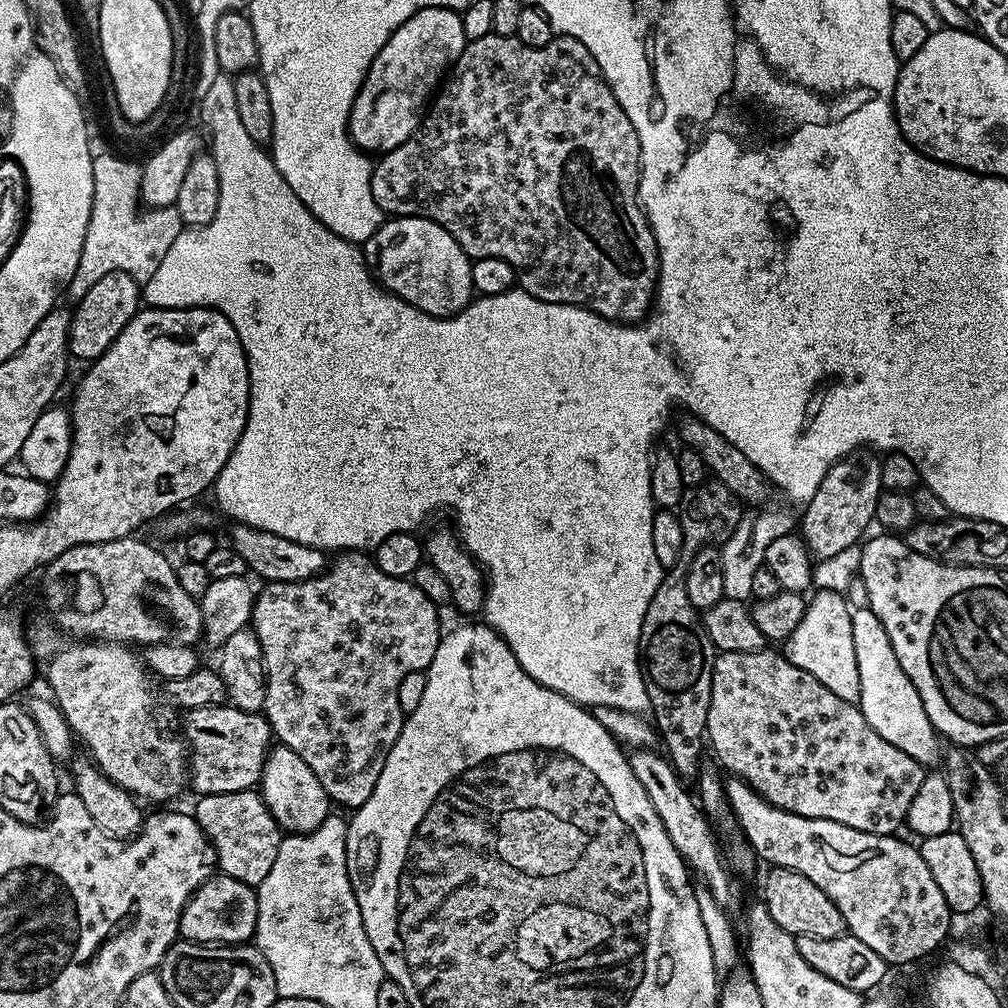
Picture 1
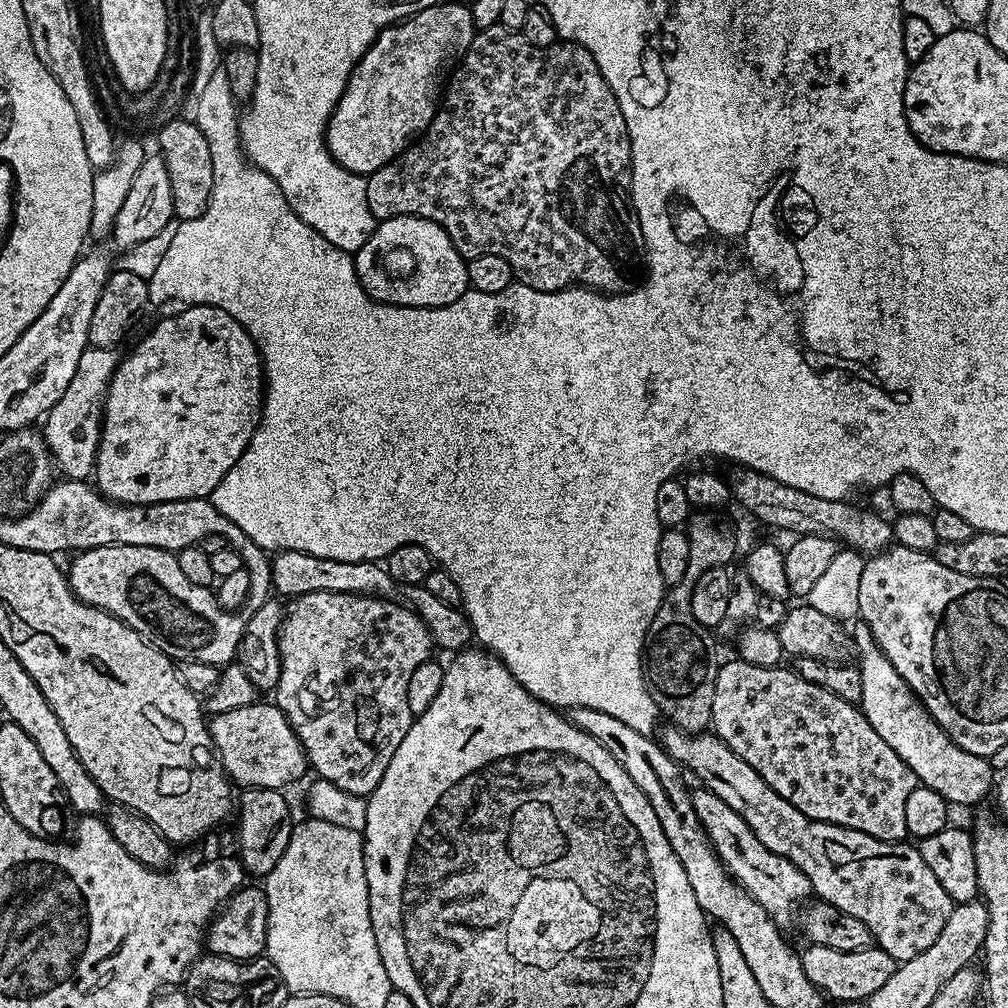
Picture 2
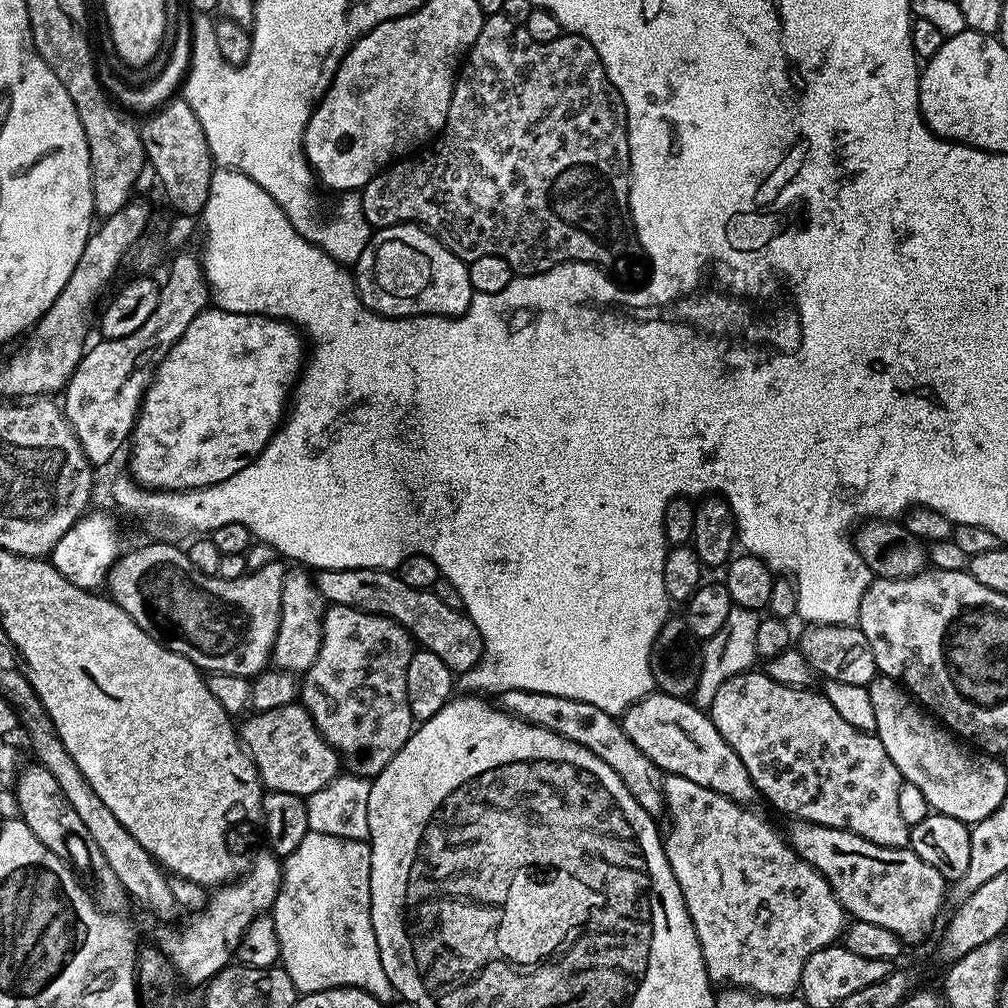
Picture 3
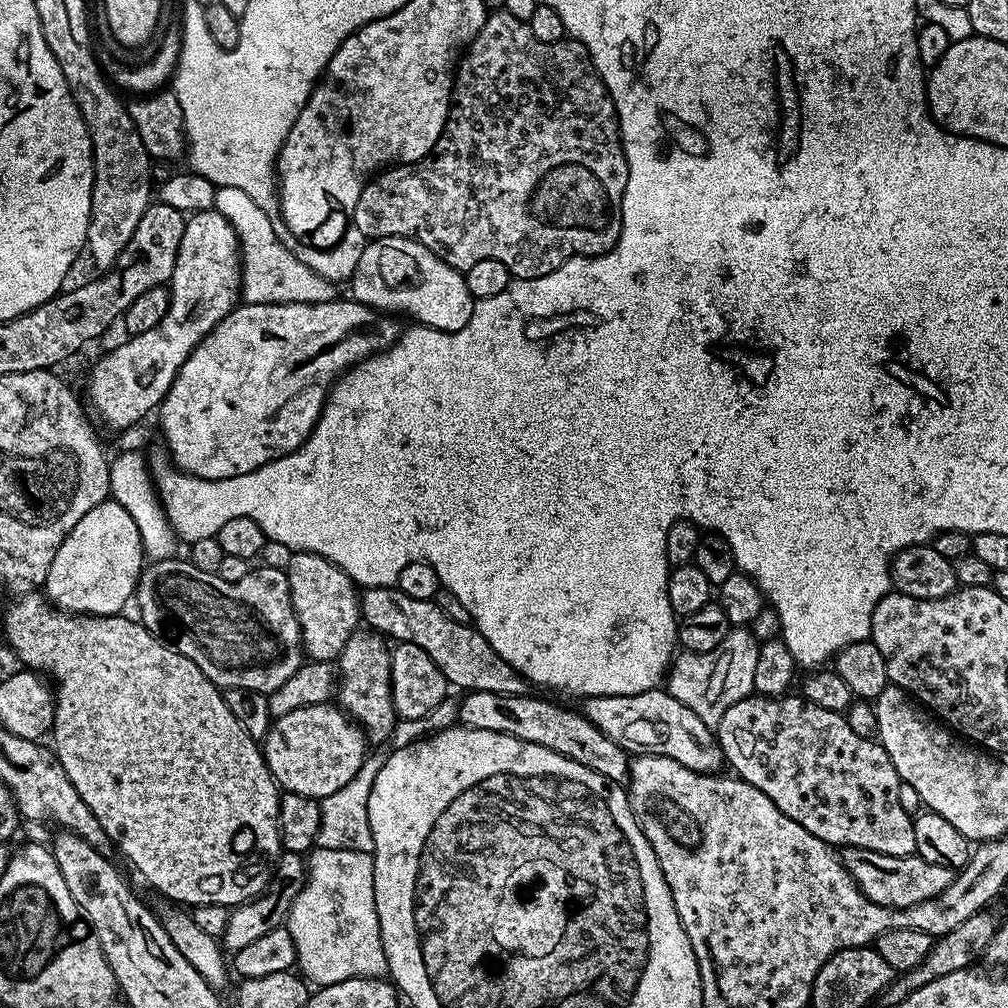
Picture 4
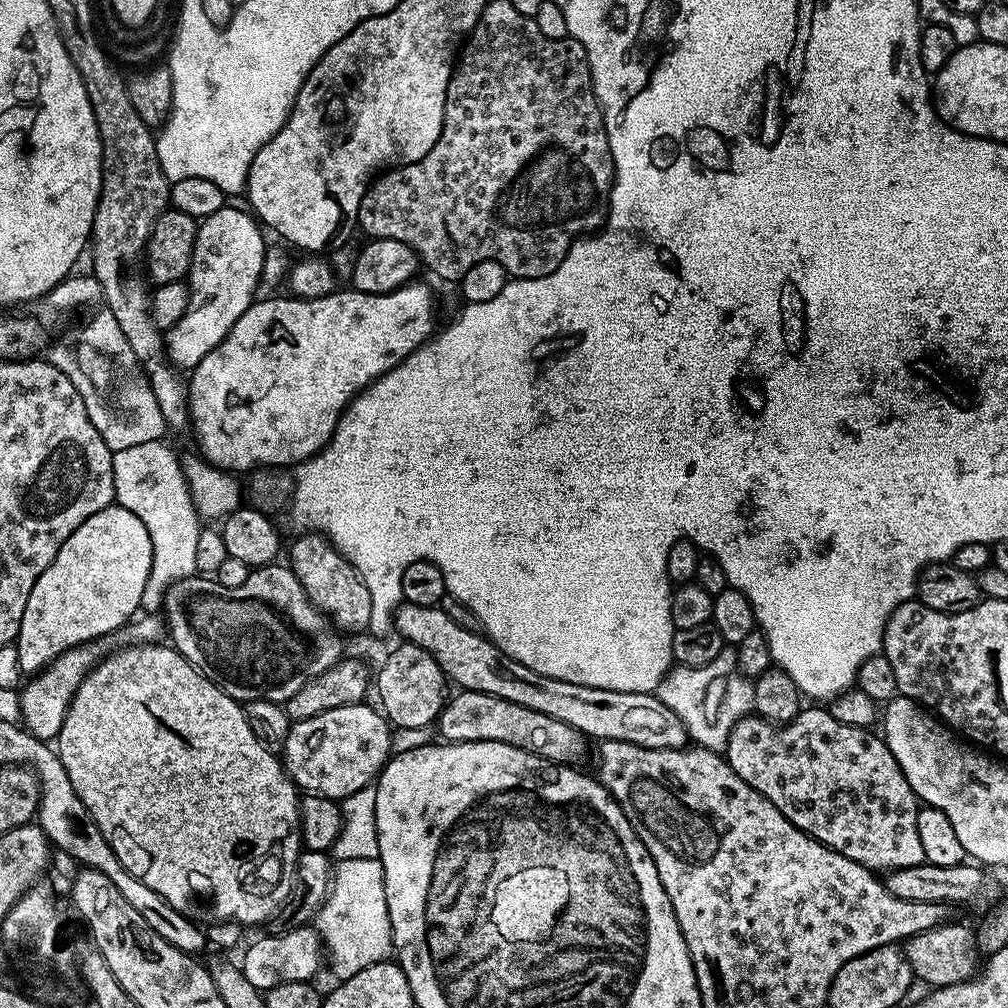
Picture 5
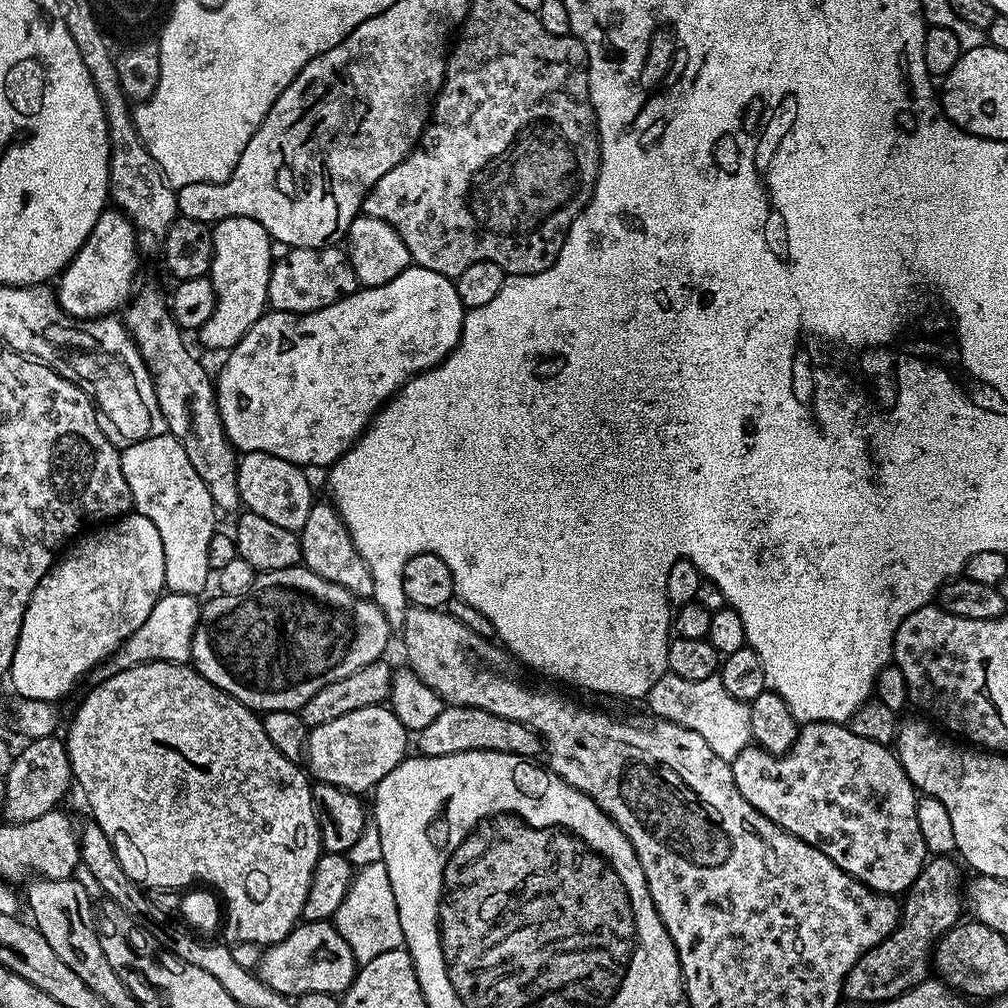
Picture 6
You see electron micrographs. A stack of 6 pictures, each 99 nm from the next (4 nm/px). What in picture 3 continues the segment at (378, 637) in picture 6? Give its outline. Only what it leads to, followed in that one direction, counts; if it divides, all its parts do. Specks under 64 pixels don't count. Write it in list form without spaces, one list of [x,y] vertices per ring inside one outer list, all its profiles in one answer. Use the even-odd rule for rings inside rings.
[[[152,543],[156,544],[144,544],[133,552],[125,551],[108,571],[106,592],[113,602],[126,610],[126,614],[130,614],[130,618],[134,618],[134,622],[138,622],[138,626],[142,626],[142,630],[154,638],[154,642],[174,650],[174,654],[182,654],[205,673],[255,678],[259,672],[265,671],[272,659],[276,635],[280,632],[285,565],[253,567],[236,580],[227,580],[194,570],[187,551],[183,547],[175,548],[175,543]]]

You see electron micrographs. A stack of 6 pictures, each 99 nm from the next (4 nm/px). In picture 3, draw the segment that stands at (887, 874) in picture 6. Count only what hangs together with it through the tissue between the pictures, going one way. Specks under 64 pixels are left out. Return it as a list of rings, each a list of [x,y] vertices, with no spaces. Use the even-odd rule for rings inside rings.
[[[749,670],[727,680],[718,690],[718,694],[714,694],[710,705],[710,715],[714,726],[718,726],[718,734],[722,734],[722,738],[726,738],[726,742],[732,747],[734,754],[738,754],[738,758],[742,758],[742,766],[746,766],[757,793],[761,797],[765,796],[778,811],[785,812],[786,815],[792,816],[791,818],[796,820],[807,820],[810,824],[821,824],[827,828],[844,828],[878,846],[886,846],[887,848],[909,847],[910,824],[909,821],[904,821],[904,812],[900,809],[902,777],[898,766],[894,766],[890,754],[886,754],[880,739],[871,731],[863,732],[862,729],[855,728],[826,697],[819,696],[818,693],[812,692],[813,690],[808,688],[791,688],[782,682],[774,682],[774,678],[770,678],[767,671],[756,671]]]

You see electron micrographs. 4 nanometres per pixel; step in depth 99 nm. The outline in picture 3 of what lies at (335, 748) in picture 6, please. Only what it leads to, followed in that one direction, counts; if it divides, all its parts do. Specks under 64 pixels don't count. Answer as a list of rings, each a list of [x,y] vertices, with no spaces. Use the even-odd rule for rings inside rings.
[[[299,702],[252,714],[244,725],[239,725],[238,735],[255,762],[265,789],[307,797],[322,790],[341,771],[338,753],[324,741],[316,723]]]

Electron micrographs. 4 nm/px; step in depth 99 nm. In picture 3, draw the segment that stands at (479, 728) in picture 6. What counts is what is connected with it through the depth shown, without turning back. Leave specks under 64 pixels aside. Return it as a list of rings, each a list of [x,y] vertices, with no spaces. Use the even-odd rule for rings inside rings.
[[[512,689],[502,693],[498,696],[498,704],[509,716],[537,724],[540,728],[564,736],[578,746],[590,750],[590,754],[602,758],[602,762],[606,762],[606,766],[610,766],[610,770],[614,770],[614,774],[622,778],[626,790],[634,794],[637,802],[652,817],[659,817],[659,812],[661,815],[665,811],[660,767],[650,758],[646,758],[646,754],[642,754],[642,750],[634,746],[634,742],[630,742],[630,738],[624,732],[623,723],[617,717],[606,710],[598,710],[598,706],[590,706],[590,702],[562,698],[554,694],[538,694],[530,690]]]

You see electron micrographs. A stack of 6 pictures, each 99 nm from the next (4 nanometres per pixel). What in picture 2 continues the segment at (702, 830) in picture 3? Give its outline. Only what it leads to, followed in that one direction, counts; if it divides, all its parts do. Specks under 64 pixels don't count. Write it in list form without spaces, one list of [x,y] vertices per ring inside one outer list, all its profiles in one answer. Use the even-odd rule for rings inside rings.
[[[707,790],[699,791],[691,793],[692,808],[696,811],[696,819],[727,875],[761,904],[778,925],[786,925],[792,911],[807,896],[813,895],[812,884],[806,874],[802,874],[802,870],[798,870],[798,866],[794,866],[786,858],[766,850],[766,846],[758,842],[754,830],[750,830],[750,826],[746,826],[743,818],[730,810],[730,806],[722,802],[722,798]]]

